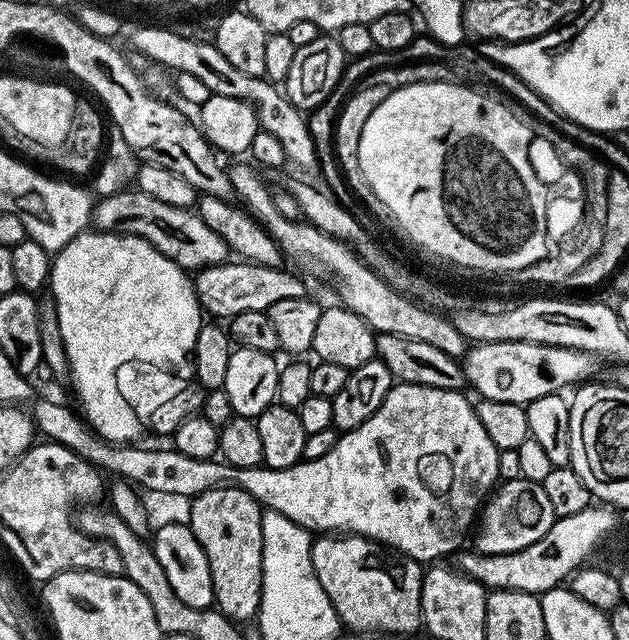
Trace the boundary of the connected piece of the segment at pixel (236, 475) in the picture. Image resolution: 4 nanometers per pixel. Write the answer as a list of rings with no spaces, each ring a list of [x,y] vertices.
[[[394,383],[379,410],[375,410],[375,414],[358,428],[340,433],[335,446],[331,446],[323,458],[302,459],[301,463],[286,468],[232,468],[217,458],[187,458],[187,454],[169,446],[120,448],[120,443],[98,436],[76,411],[73,413],[53,400],[35,401],[31,415],[36,431],[40,435],[42,432],[46,441],[67,446],[67,450],[82,456],[95,468],[122,476],[138,489],[194,498],[215,487],[239,487],[251,494],[262,509],[277,511],[301,528],[318,528],[316,531],[321,534],[366,536],[418,562],[437,562],[440,556],[456,553],[464,545],[461,543],[469,527],[474,527],[487,497],[499,480],[499,450],[495,442],[487,438],[487,430],[483,430],[483,422],[479,422],[476,407],[471,400],[469,404],[465,394],[461,390]]]

